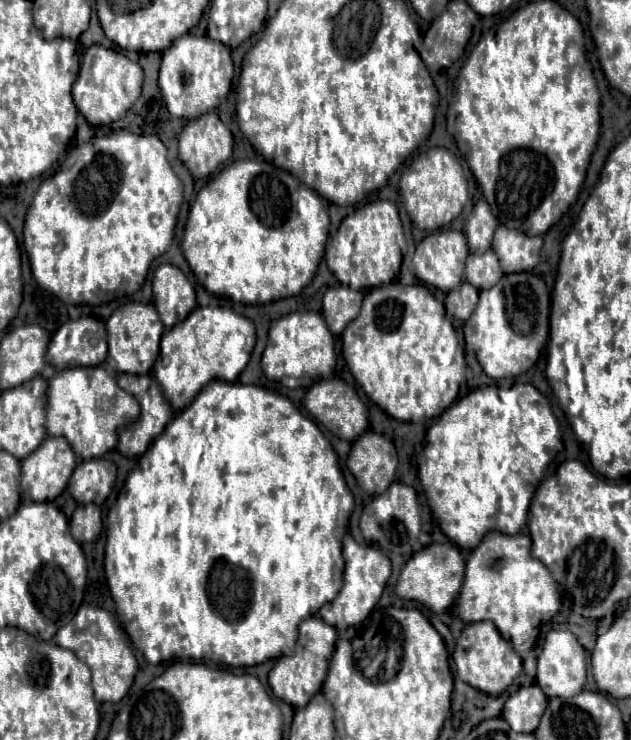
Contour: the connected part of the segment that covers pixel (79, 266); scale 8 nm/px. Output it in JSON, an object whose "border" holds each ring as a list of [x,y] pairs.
{"border":[[[122,129],[113,131],[111,135],[101,137],[101,139],[93,139],[87,145],[75,147],[69,155],[71,165],[63,167],[63,171],[67,169],[71,177],[67,177],[67,173],[59,179],[59,177],[49,177],[43,181],[43,185],[39,187],[29,211],[27,211],[27,219],[25,219],[25,231],[23,231],[23,243],[25,249],[29,253],[29,261],[31,261],[31,271],[35,281],[51,291],[53,295],[57,295],[61,301],[65,303],[77,303],[77,305],[103,305],[109,303],[115,297],[121,295],[131,295],[135,291],[139,291],[143,287],[143,281],[149,273],[149,265],[153,259],[157,259],[159,255],[163,255],[171,241],[173,241],[173,229],[177,223],[177,215],[179,215],[179,207],[183,203],[183,185],[179,181],[179,177],[173,173],[169,161],[167,161],[167,147],[161,143],[161,139],[153,134],[134,134],[128,130]]]}

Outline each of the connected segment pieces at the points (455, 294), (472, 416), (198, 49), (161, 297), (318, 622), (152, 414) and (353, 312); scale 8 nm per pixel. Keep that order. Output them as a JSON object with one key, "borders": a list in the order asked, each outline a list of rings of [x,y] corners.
{"borders":[[[[463,281],[459,287],[450,291],[444,301],[446,317],[450,320],[467,321],[479,299],[479,289]]],[[[515,383],[509,389],[498,389],[498,386],[493,385],[471,390],[469,395],[451,405],[439,417],[439,421],[429,427],[425,437],[418,475],[433,511],[433,519],[453,543],[467,551],[481,543],[485,531],[505,531],[509,535],[519,533],[527,523],[531,497],[546,468],[563,449],[561,431],[551,405],[547,397],[541,395],[533,385]]],[[[183,35],[175,39],[173,45],[163,53],[159,89],[173,117],[195,119],[219,107],[219,103],[231,91],[233,75],[234,66],[231,61],[231,53],[225,45],[209,39],[206,35]]],[[[165,263],[155,271],[153,303],[167,329],[181,323],[197,307],[195,289],[179,267]]],[[[319,615],[305,619],[299,625],[299,639],[297,639],[295,653],[278,658],[275,667],[269,673],[269,685],[275,693],[275,697],[283,699],[285,703],[293,705],[295,709],[305,707],[309,703],[309,699],[321,689],[321,683],[327,675],[329,659],[335,651],[335,639],[337,639],[335,627],[327,625]]],[[[119,375],[117,383],[127,393],[135,395],[141,407],[141,413],[137,421],[131,423],[131,425],[127,425],[127,427],[123,427],[119,431],[119,445],[117,445],[117,449],[125,457],[139,457],[139,455],[143,455],[147,451],[147,447],[153,443],[153,439],[157,435],[161,435],[161,431],[165,429],[165,426],[171,419],[171,410],[168,402],[165,401],[165,397],[161,395],[161,389],[157,387],[157,383],[151,375]]],[[[343,285],[327,289],[327,293],[323,295],[323,317],[333,335],[341,335],[347,323],[359,315],[361,301],[361,291],[353,291]]]]}

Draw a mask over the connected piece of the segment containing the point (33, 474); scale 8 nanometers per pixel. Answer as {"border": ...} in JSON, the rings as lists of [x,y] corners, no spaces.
{"border":[[[47,437],[37,451],[33,451],[29,457],[21,461],[21,496],[28,497],[34,502],[53,501],[63,493],[63,489],[69,483],[69,477],[77,465],[77,457],[73,455],[73,449],[65,439],[61,437]]]}

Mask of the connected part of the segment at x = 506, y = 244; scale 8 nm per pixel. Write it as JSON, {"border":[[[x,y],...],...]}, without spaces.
{"border":[[[499,225],[491,249],[497,253],[503,273],[533,271],[539,263],[543,237],[529,237],[517,229]]]}

